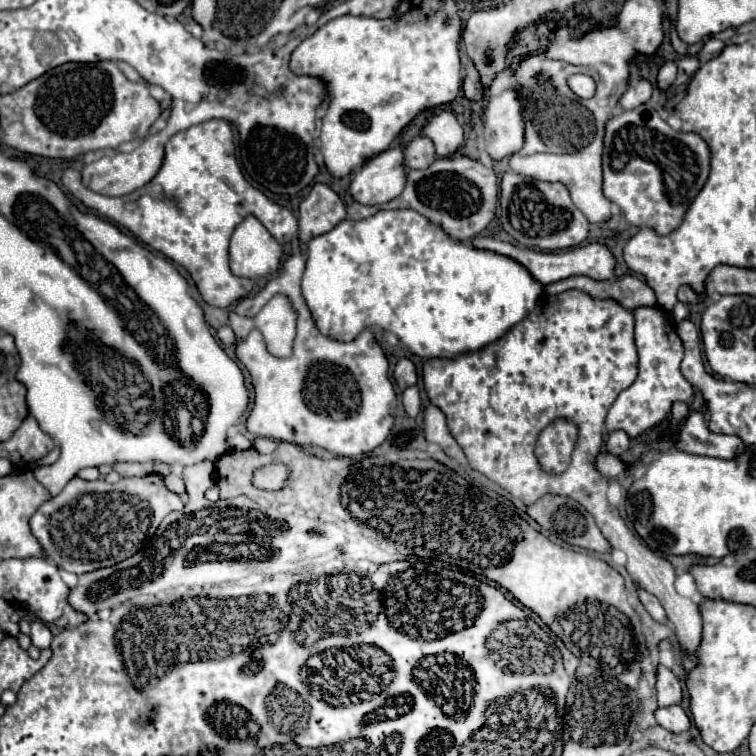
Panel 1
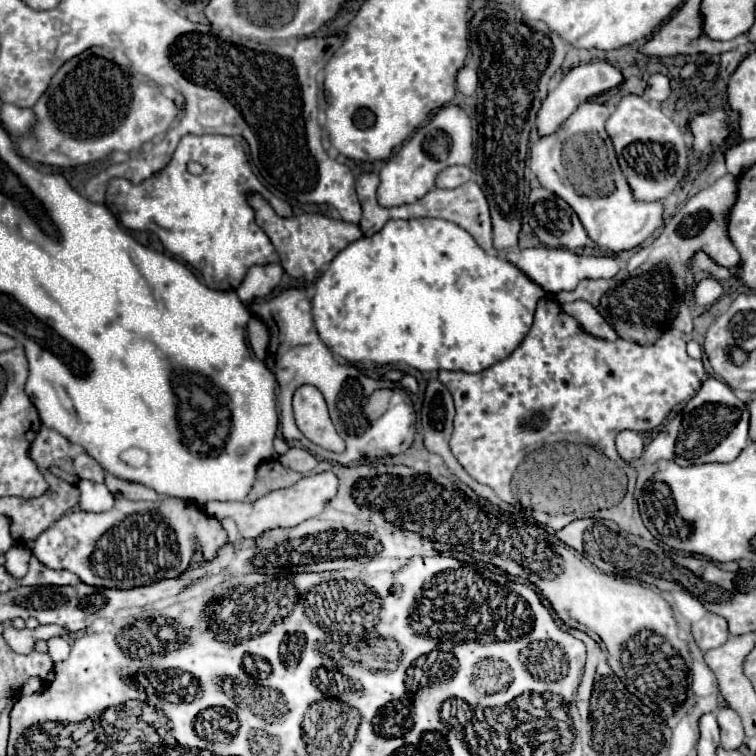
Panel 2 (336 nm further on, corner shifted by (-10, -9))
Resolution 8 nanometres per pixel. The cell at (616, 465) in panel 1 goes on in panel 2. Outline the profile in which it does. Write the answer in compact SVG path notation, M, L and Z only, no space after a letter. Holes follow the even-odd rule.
M709 378L709 380L711 380L711 384L703 384L703 386L699 388L699 392L717 392L717 412L715 412L715 408L713 408L711 404L707 406L707 402L711 402L711 398L707 400L705 396L697 396L697 400L695 400L695 398L689 400L689 402L669 420L669 424L665 426L665 430L659 432L659 436L647 446L645 454L643 454L637 462L631 462L633 466L641 466L643 462L645 462L645 464L655 464L655 462L661 460L661 458L665 458L665 460L675 460L675 462L681 464L681 466L707 464L707 462L733 462L733 460L741 454L741 450L749 444L749 436L747 436L749 412L747 412L747 406L745 406L745 402L741 402L741 400L733 394L733 390L731 390L725 382L715 380L715 378Z

